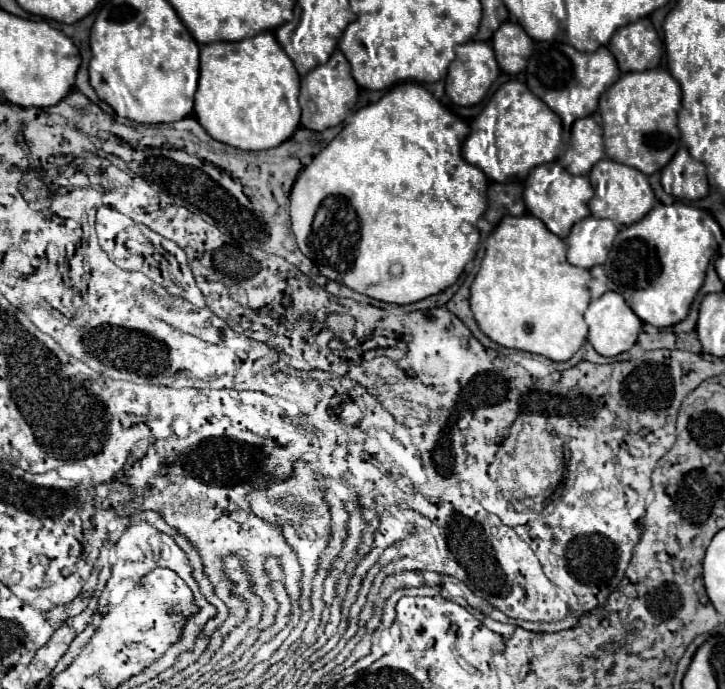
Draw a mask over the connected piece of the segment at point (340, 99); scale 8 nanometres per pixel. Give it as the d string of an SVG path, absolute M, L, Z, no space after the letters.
M337 49L325 65L315 67L301 83L301 95L299 95L299 105L303 109L301 125L311 131L325 131L329 127L335 127L345 121L345 113L351 109L355 99L357 99L357 83L353 81L349 61Z

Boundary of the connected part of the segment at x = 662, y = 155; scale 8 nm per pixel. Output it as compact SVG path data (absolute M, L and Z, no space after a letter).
M649 69L621 75L621 79L611 85L599 101L607 157L623 165L633 165L645 175L661 171L681 147L677 129L679 107L681 87L669 71Z

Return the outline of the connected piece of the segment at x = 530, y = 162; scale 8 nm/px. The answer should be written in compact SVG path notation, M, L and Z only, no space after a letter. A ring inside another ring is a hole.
M525 83L501 85L483 113L471 123L471 135L463 143L463 157L479 167L491 181L523 181L541 163L555 161L561 145L561 119Z

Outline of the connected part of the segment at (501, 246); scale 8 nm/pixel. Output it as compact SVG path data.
M533 215L503 217L495 231L487 237L487 251L481 261L481 269L471 285L471 311L479 329L495 343L535 355L543 355L551 361L569 361L587 341L587 325L583 313L591 301L587 283L591 273L575 267L565 259L567 243L549 233L543 221Z

